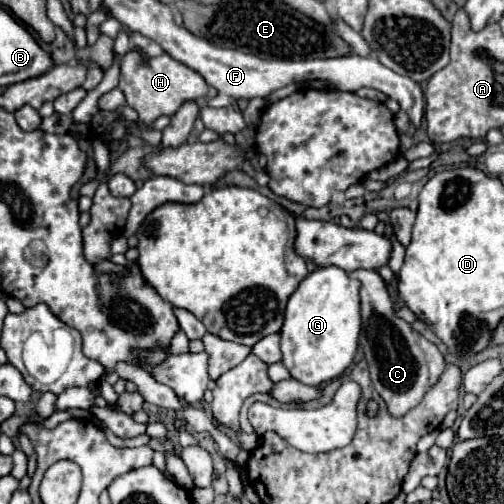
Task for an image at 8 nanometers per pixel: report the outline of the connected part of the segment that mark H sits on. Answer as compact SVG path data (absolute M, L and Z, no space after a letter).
M131 49L121 59L119 89L125 93L127 105L139 113L139 121L151 125L161 115L173 115L185 101L203 99L207 95L209 85L197 71L191 71L191 67L179 63L169 53L163 53L159 57L149 57L147 63L143 63L143 55Z

